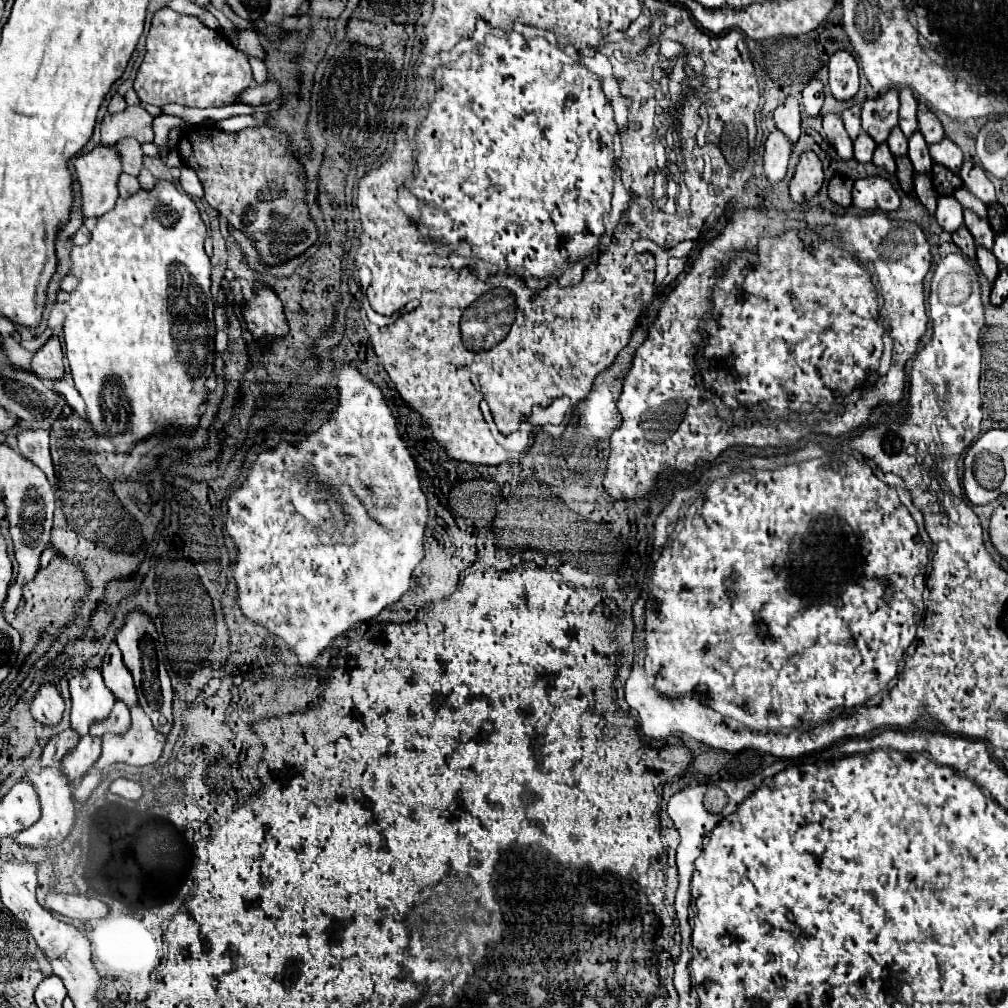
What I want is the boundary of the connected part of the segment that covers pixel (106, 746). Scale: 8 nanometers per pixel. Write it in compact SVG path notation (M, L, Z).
M137 706L131 710L131 728L127 732L127 736L107 736L103 738L103 754L101 758L93 764L93 768L87 772L87 776L83 776L79 788L73 790L73 800L77 804L85 804L91 796L91 792L101 784L101 778L105 774L105 770L113 764L131 764L131 766L149 766L155 764L163 752L165 746L165 738L159 736L159 732L155 732L155 728L151 728L151 720L147 720L147 714Z

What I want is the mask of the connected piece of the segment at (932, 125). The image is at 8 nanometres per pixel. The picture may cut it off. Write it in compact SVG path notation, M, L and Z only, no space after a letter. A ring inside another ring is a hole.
M923 102L919 104L917 120L919 120L919 130L923 132L927 144L935 144L935 142L945 138L945 132L943 132L943 126L941 126L939 118Z

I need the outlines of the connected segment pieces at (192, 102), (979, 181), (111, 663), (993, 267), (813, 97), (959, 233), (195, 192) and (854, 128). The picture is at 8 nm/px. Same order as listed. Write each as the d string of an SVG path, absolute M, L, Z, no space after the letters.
M161 8L155 12L147 36L147 54L135 78L135 92L143 104L183 104L197 108L231 106L253 82L251 64L219 30L203 26L197 18Z
M965 162L959 170L959 176L963 178L965 186L977 196L981 198L985 204L993 204L995 202L995 188L993 182L987 178L985 170L973 162Z
M117 644L109 646L101 670L103 670L103 682L113 692L115 700L121 700L127 708L133 708L137 704L135 684L133 684L131 674L127 672L127 668L123 664L123 658L119 656Z
M977 246L977 262L979 262L979 268L983 270L983 274L987 276L987 280L993 282L995 276L999 274L999 262L995 260L993 252L983 246Z
M811 80L803 90L803 106L809 116L819 116L819 110L823 106L823 82Z
M961 226L959 230L953 232L953 242L961 248L961 252L963 252L969 260L975 260L975 240L973 240L971 232L969 232L965 226Z
M181 166L181 188L189 194L189 196L197 196L197 198L203 198L203 184L201 180L197 178L197 174L189 168L189 166Z
M851 106L851 108L843 110L843 114L841 114L845 130L847 130L851 140L855 140L859 136L859 132L861 132L861 116L859 116L859 112L861 112L861 106Z

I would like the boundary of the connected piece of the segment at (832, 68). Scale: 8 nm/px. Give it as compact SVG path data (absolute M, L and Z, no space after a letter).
M839 50L829 58L829 86L839 102L847 102L857 94L859 72L853 54Z

